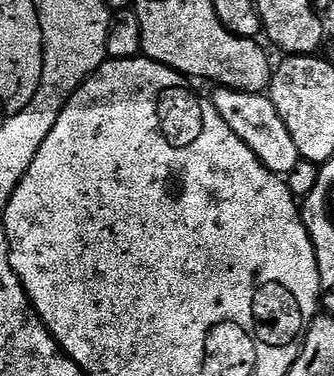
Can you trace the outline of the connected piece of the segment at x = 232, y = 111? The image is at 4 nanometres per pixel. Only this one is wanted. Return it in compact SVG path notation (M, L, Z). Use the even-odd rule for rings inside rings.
M215 88L212 93L212 100L216 111L220 111L220 117L245 145L268 167L268 171L279 175L286 175L300 165L298 148L295 140L292 139L292 131L280 119L280 111L276 111L274 101L266 93L241 93L235 89Z

